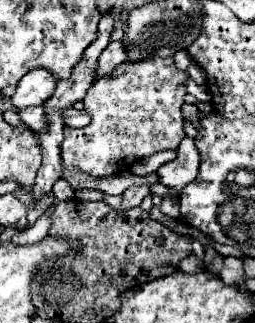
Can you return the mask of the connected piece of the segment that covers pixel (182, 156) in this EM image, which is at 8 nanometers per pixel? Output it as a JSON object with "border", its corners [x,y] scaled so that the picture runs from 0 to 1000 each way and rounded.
{"border":[[[722,424],[694,461],[682,498],[635,511],[612,536],[643,579],[659,579],[682,604],[706,604],[714,579],[745,567],[776,542],[784,480],[765,452],[761,430]]]}

